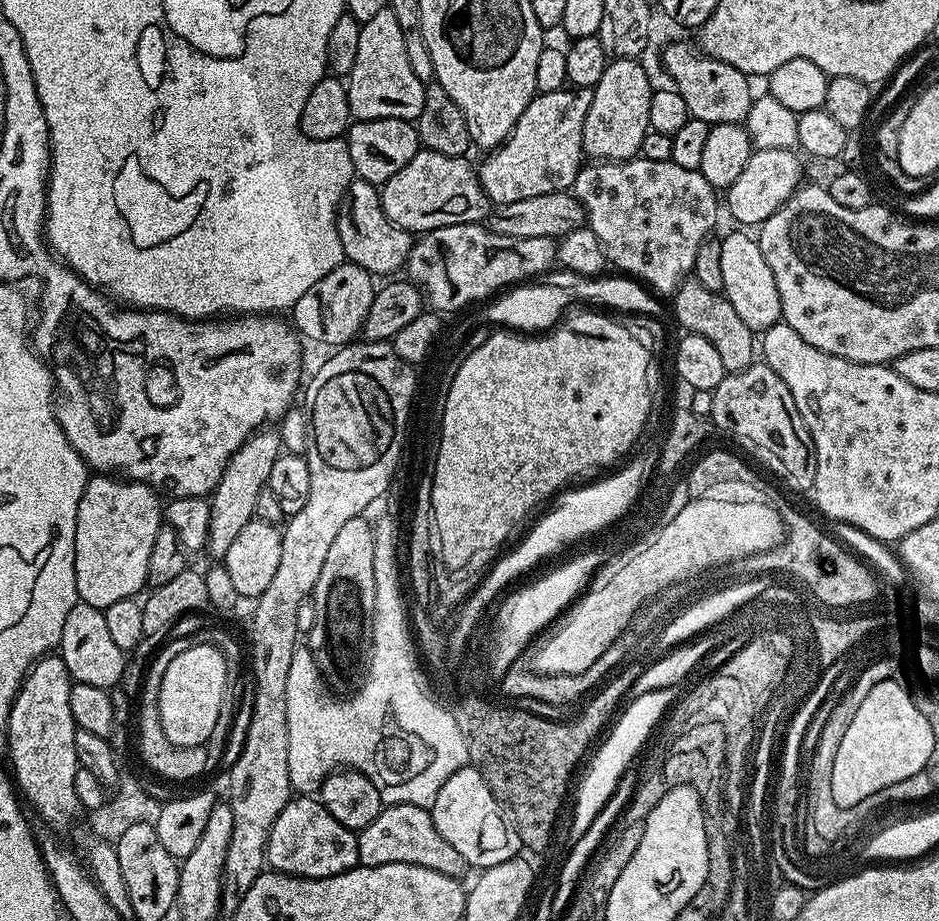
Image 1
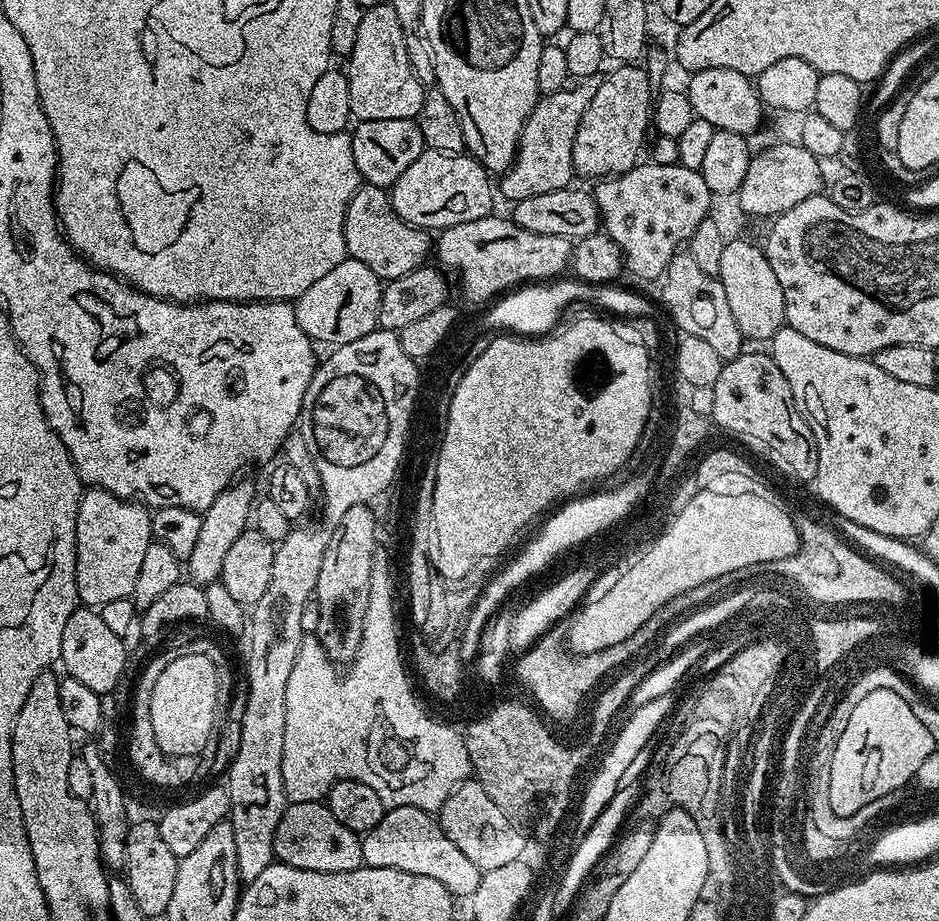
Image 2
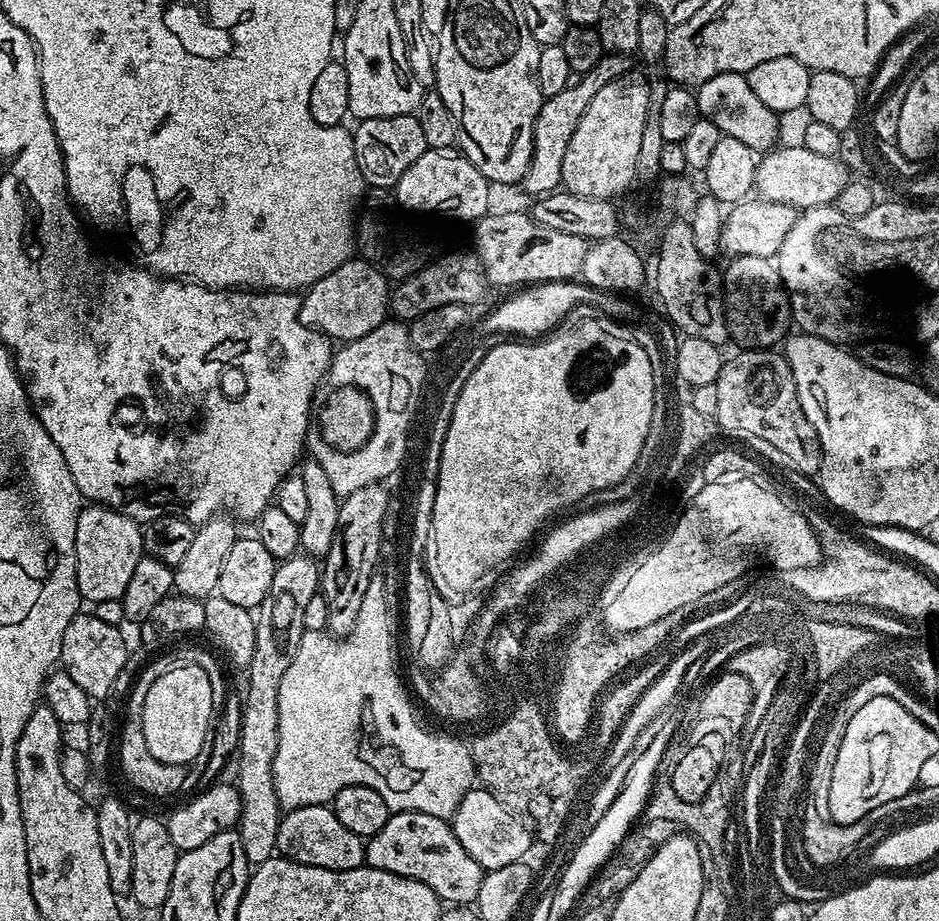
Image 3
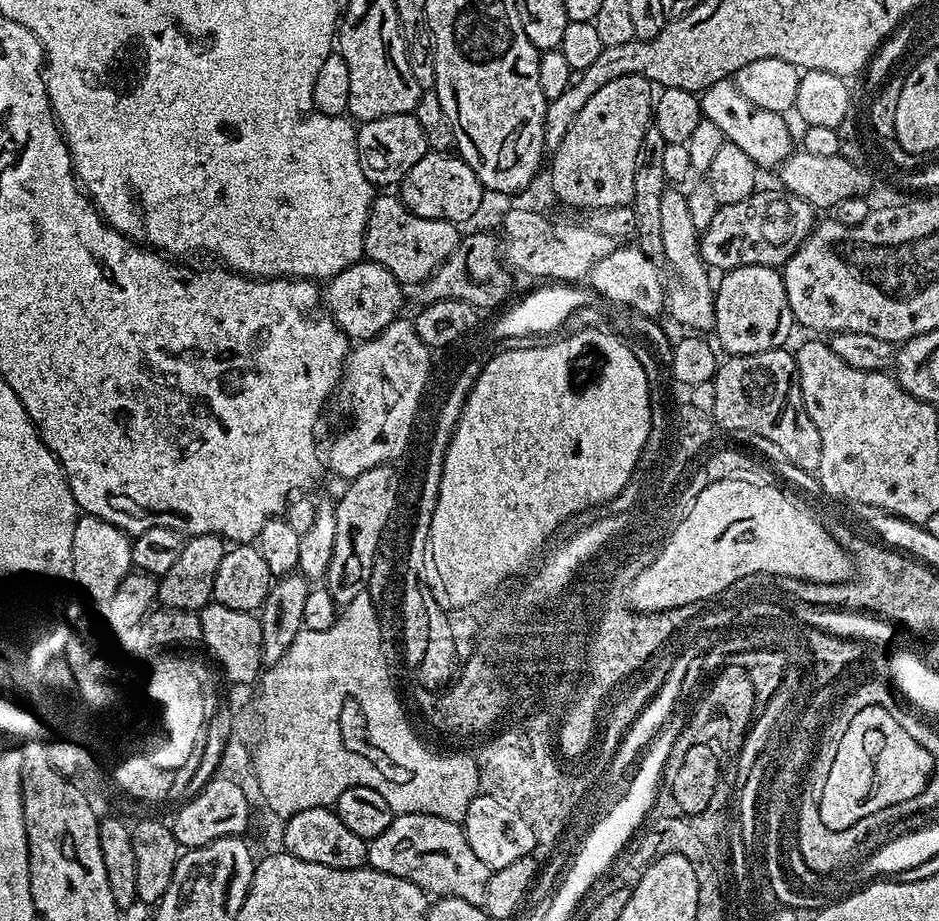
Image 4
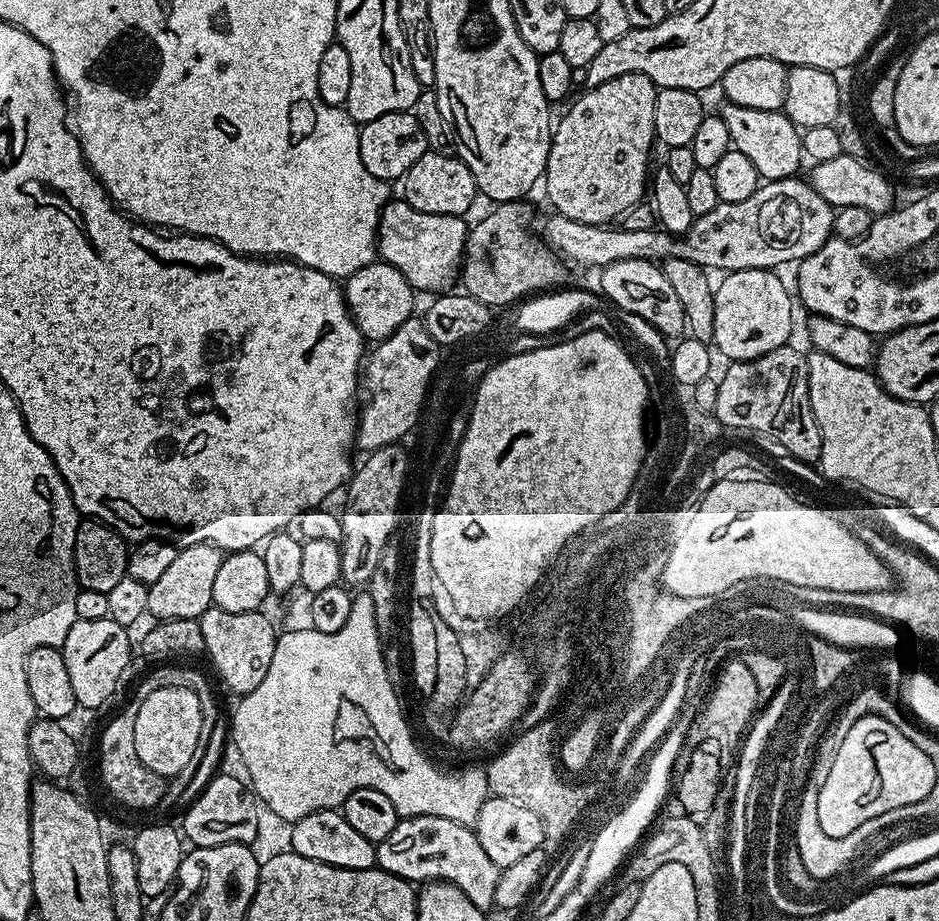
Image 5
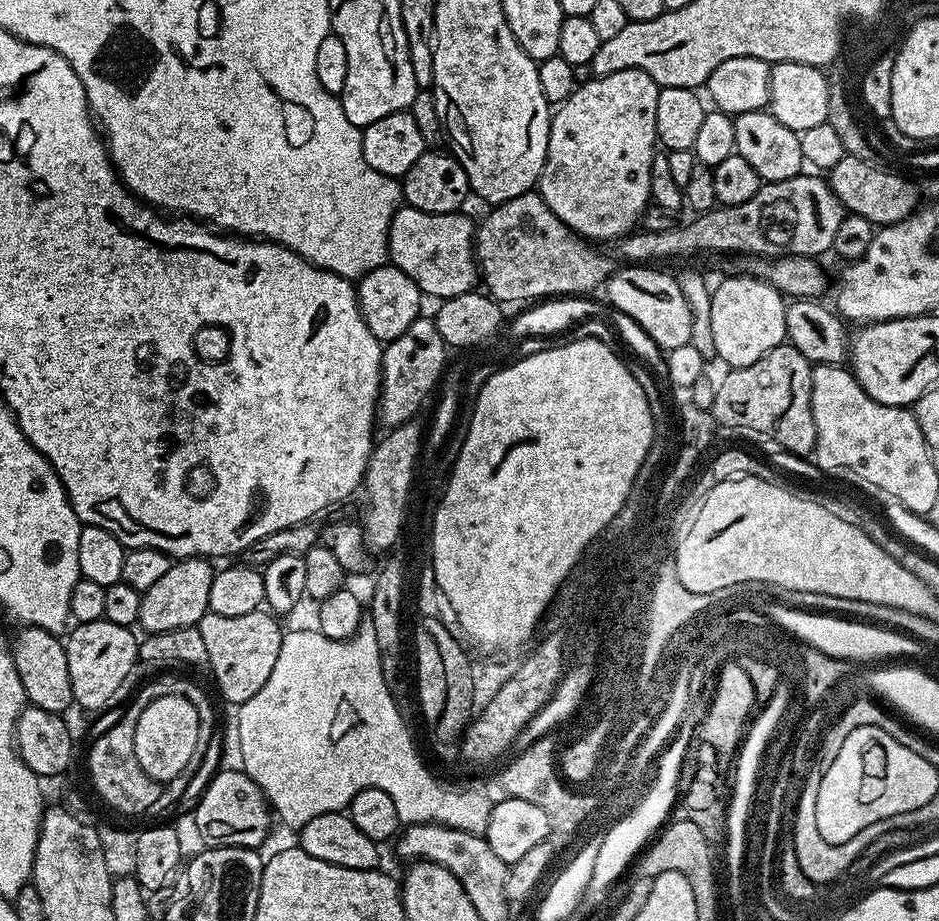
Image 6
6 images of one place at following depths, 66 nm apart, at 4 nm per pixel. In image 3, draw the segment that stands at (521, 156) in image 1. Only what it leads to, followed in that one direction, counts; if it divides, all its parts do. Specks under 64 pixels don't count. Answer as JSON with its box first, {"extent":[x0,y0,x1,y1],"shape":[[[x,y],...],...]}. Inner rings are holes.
{"extent":[522,54,629,198],"shape":[[[606,54],[594,66],[594,70],[583,73],[575,82],[568,85],[562,94],[547,97],[540,105],[540,113],[534,122],[534,142],[532,143],[532,157],[530,166],[526,170],[522,181],[522,188],[532,195],[532,198],[544,197],[557,191],[561,187],[562,157],[566,154],[566,146],[570,146],[570,137],[578,126],[586,106],[590,106],[590,98],[606,86],[606,82],[614,82],[619,76],[629,71],[628,56]],[[580,80],[580,81],[579,81]]]}

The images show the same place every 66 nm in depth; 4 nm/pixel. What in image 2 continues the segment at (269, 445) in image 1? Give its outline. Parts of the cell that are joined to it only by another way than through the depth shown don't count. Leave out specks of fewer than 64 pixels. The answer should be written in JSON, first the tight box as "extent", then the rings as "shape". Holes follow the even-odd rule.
{"extent":[186,479,257,586],"shape":[[[237,479],[229,484],[226,490],[222,490],[222,494],[218,494],[218,498],[210,502],[208,509],[200,517],[202,530],[198,530],[198,543],[195,544],[194,551],[190,553],[190,558],[186,561],[186,576],[193,584],[207,586],[219,581],[222,566],[226,562],[226,553],[230,550],[230,546],[234,546],[235,540],[249,527],[257,496],[255,486],[243,479]]]}

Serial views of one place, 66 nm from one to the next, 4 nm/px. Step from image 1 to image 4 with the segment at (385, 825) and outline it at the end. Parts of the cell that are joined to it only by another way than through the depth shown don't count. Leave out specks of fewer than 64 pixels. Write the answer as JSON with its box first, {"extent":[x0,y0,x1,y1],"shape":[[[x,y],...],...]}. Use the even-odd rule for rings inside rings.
{"extent":[367,812,493,905],"shape":[[[417,812],[396,814],[393,815],[390,826],[386,826],[386,830],[378,834],[378,838],[367,841],[367,845],[367,867],[376,868],[386,874],[394,874],[398,878],[406,878],[417,884],[424,893],[436,898],[453,896],[462,898],[462,902],[467,904],[483,905],[486,898],[486,886],[490,882],[493,869],[488,868],[486,862],[478,858],[478,854],[474,854],[474,850],[470,848],[470,842],[466,842],[463,827],[457,821]]]}

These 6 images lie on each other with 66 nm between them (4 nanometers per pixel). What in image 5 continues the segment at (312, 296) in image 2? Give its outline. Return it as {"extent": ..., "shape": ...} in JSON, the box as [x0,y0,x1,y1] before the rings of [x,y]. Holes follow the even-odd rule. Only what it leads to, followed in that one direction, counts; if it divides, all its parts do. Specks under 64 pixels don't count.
{"extent":[342,262,418,341],"shape":[[[383,262],[362,266],[362,270],[343,281],[342,287],[348,312],[360,333],[364,335],[365,341],[385,340],[387,336],[394,334],[394,330],[398,330],[398,326],[402,326],[402,322],[413,319],[412,307],[418,299],[417,293],[410,286],[410,282],[406,282],[406,278],[402,278],[398,270],[394,270],[394,266]]]}

